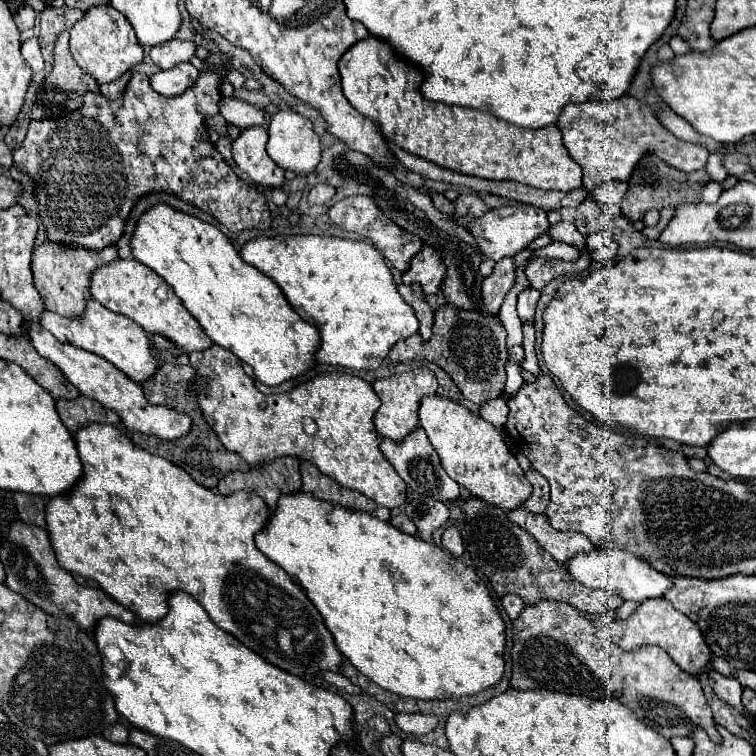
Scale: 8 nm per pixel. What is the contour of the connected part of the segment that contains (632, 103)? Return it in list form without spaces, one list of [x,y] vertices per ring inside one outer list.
[[[622,96],[618,100],[596,100],[584,104],[564,106],[556,126],[564,134],[564,146],[570,156],[584,170],[584,188],[594,190],[602,182],[622,180],[626,182],[636,166],[636,162],[646,154],[658,154],[666,164],[682,170],[694,172],[706,166],[706,148],[690,144],[672,136],[666,128],[658,124],[652,110],[632,96]]]

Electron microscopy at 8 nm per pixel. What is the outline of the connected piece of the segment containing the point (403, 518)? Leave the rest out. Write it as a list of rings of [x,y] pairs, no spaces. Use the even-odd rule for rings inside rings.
[[[404,513],[393,516],[390,522],[394,527],[396,527],[397,529],[401,530],[404,533],[410,535],[415,535],[417,533],[416,525]]]

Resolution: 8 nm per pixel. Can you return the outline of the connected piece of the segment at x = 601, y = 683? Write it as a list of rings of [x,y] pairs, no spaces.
[[[558,600],[526,606],[520,618],[512,622],[512,642],[510,686],[516,690],[542,688],[592,700],[614,696],[664,738],[690,736],[692,728],[698,724],[708,732],[712,742],[720,742],[712,710],[698,678],[680,670],[660,646],[640,646],[640,650],[630,652],[620,650],[616,644],[600,640],[596,628],[580,610]]]

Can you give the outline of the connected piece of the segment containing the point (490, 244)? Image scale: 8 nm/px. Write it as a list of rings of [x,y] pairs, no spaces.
[[[520,204],[520,206],[504,206],[504,208],[494,208],[488,210],[484,216],[480,218],[472,218],[472,216],[454,216],[452,218],[458,226],[462,226],[464,230],[468,230],[468,234],[476,240],[478,250],[482,252],[484,258],[488,260],[502,260],[504,256],[514,256],[520,250],[524,250],[534,238],[542,236],[548,232],[550,222],[548,222],[548,214],[538,208],[538,206],[528,206],[528,204]]]

